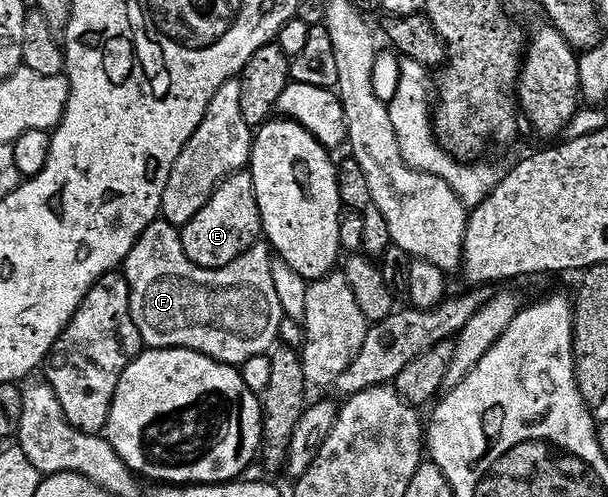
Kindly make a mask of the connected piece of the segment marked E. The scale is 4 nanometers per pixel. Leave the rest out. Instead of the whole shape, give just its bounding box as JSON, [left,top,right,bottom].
[179,169,261,267]

